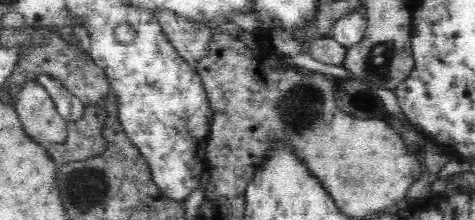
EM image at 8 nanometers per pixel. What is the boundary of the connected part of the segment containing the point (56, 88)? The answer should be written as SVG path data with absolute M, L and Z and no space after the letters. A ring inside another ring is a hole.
M40 75L36 82L46 88L47 93L55 102L54 105L58 113L62 115L66 123L76 122L77 119L83 116L84 104L81 103L78 97L73 97L73 94L65 91L65 88L57 79Z

